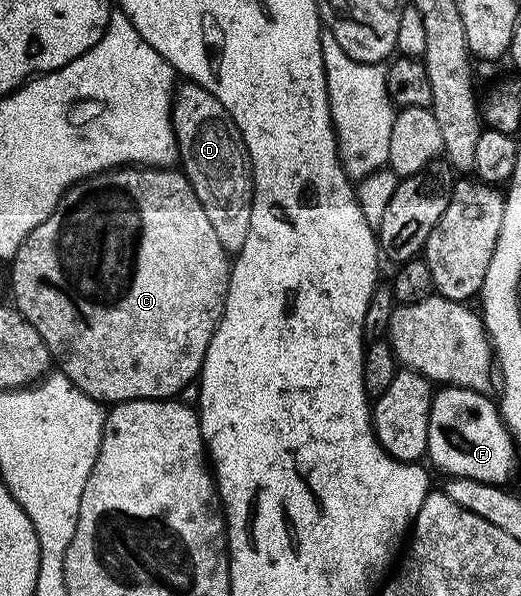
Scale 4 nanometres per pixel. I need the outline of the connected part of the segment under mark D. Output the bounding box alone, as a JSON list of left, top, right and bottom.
[171,82,254,256]

